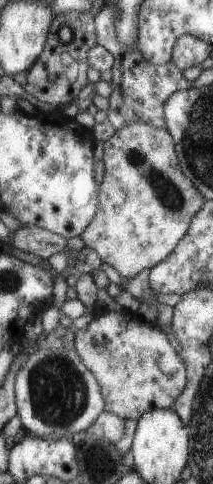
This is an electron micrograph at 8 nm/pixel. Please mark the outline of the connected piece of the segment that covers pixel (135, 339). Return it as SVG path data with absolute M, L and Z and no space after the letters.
M95 310L92 321L73 333L73 350L78 353L82 364L93 374L98 383L103 401L104 412L112 413L122 420L137 421L144 413L152 409L171 408L186 388L186 364L168 343L166 335L140 319L122 319L122 310Z

